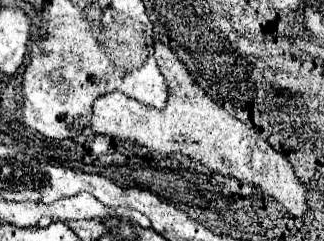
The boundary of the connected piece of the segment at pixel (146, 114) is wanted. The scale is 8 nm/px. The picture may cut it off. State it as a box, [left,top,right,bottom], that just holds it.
[92,45,308,215]

